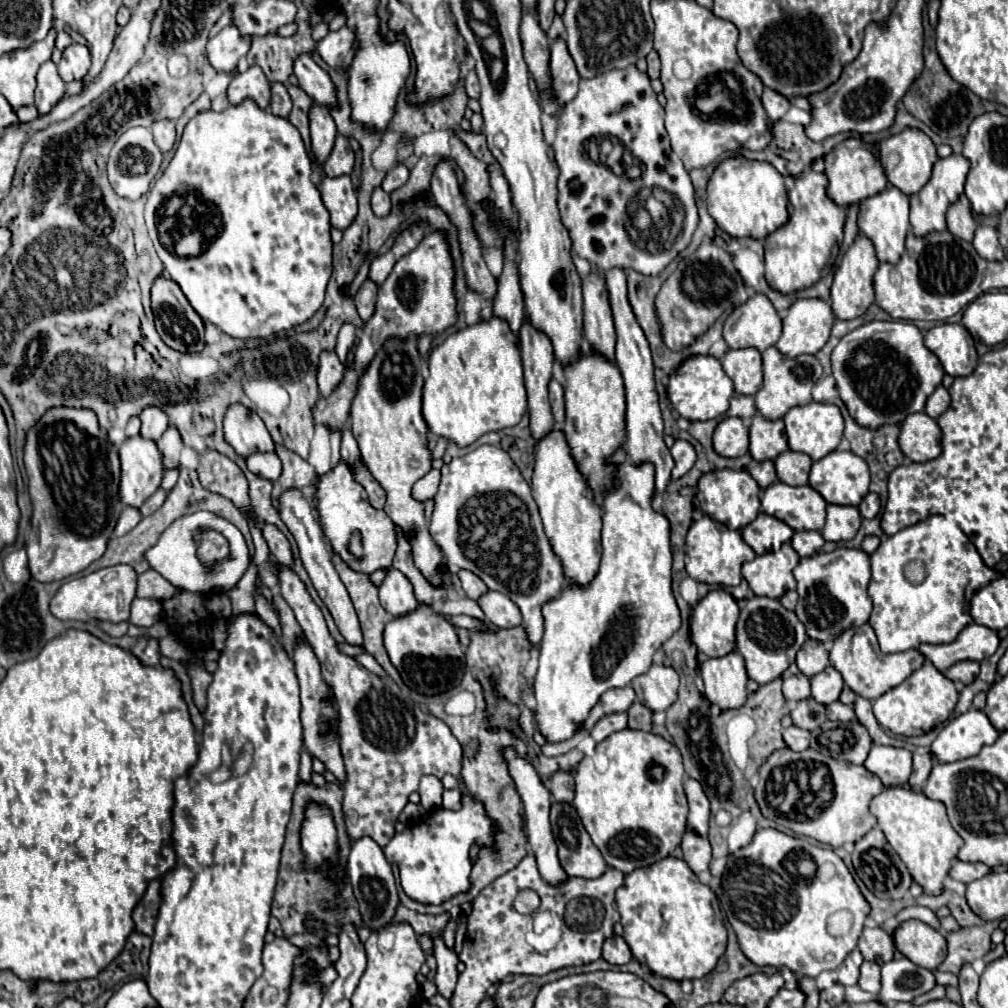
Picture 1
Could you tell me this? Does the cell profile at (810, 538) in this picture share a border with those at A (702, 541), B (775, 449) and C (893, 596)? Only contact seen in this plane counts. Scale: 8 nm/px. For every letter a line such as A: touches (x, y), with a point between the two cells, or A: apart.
A: apart
B: apart
C: apart

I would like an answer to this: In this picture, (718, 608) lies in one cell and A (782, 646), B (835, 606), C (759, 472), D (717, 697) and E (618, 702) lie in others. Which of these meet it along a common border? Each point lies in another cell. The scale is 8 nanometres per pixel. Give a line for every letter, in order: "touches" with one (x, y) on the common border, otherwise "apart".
A: touches (735, 627)
B: apart
C: apart
D: touches (723, 655)
E: apart

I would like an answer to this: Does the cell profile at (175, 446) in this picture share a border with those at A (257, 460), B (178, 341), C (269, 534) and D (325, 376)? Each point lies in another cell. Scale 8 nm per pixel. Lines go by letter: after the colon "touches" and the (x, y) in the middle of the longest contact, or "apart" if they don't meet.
A: apart
B: apart
C: apart
D: apart

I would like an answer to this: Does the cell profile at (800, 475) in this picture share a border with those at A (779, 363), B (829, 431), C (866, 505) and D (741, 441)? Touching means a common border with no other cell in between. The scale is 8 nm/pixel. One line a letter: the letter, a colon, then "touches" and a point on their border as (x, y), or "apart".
A: apart
B: touches (803, 452)
C: apart
D: apart

